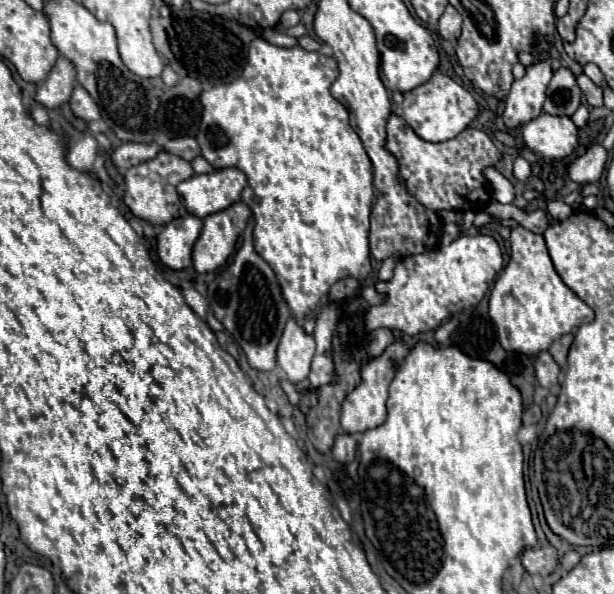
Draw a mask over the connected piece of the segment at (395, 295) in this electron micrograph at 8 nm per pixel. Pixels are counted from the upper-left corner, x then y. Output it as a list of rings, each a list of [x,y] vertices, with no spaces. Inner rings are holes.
[[[462,235],[450,245],[400,259],[394,267],[394,277],[388,283],[376,283],[376,289],[386,295],[386,303],[368,309],[364,329],[374,331],[386,327],[404,331],[406,335],[438,329],[444,319],[478,305],[500,269],[502,251],[488,235]]]

